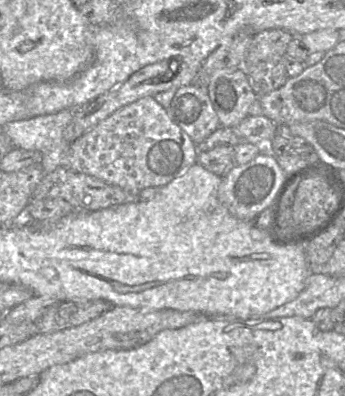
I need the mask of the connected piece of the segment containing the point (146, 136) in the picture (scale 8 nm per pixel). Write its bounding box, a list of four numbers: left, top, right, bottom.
[62,96,198,197]

